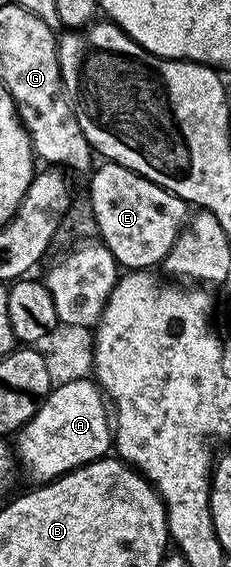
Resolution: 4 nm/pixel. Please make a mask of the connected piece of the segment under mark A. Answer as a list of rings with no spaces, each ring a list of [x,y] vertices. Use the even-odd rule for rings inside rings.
[[[91,377],[53,386],[35,416],[20,427],[16,440],[19,469],[21,466],[36,484],[52,482],[80,466],[97,462],[114,446],[114,426],[104,391]]]

